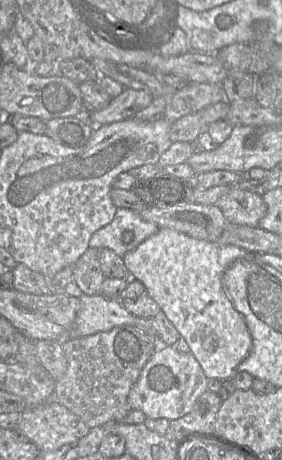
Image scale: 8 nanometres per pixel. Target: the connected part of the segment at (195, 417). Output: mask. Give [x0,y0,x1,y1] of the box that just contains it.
[165,390,223,444]

